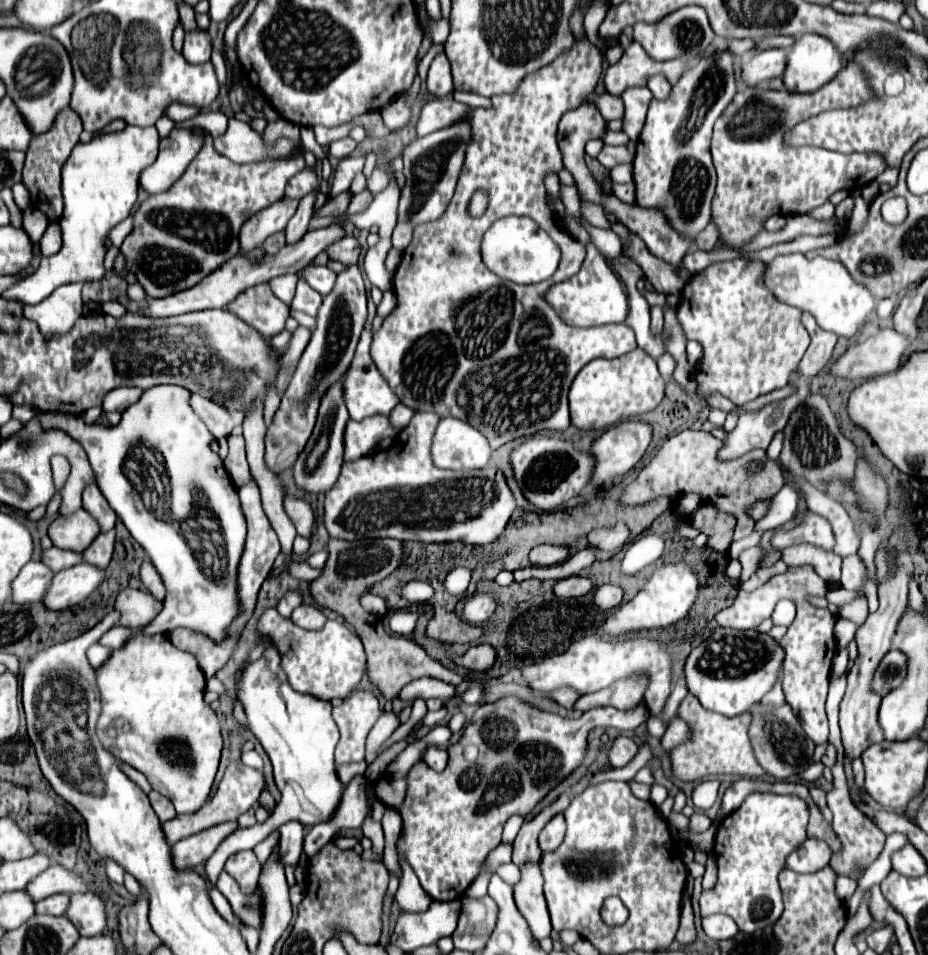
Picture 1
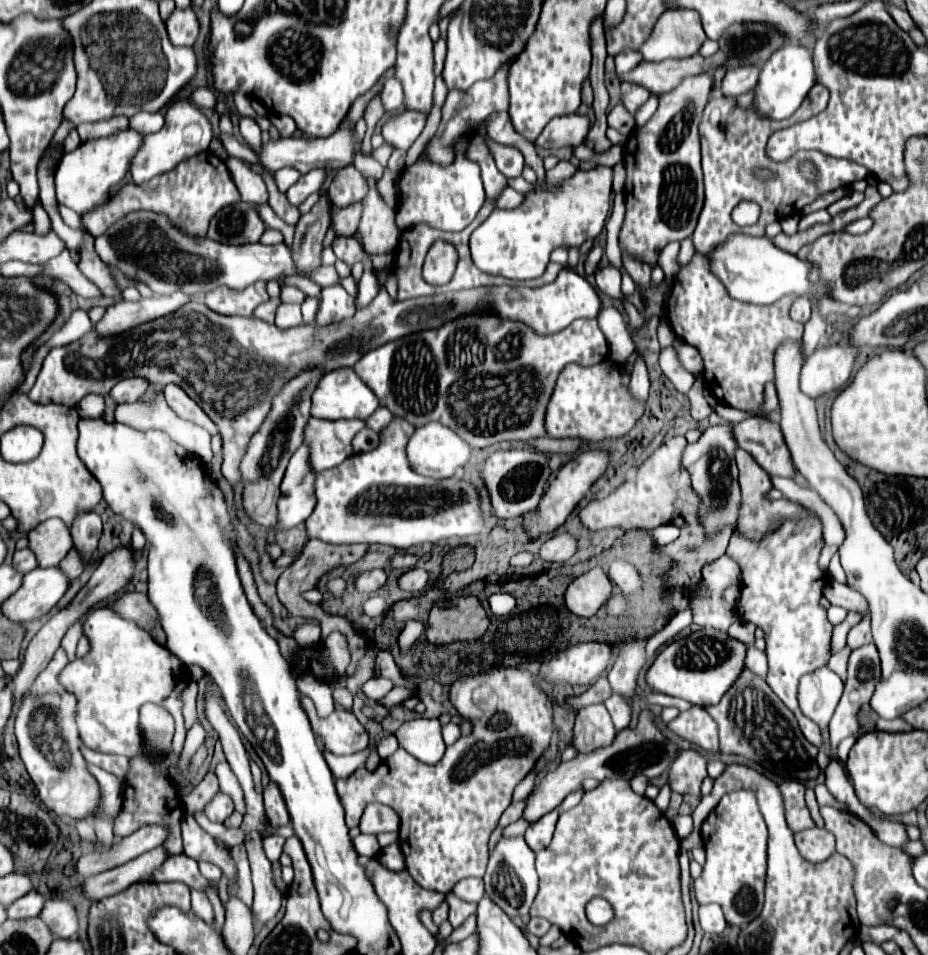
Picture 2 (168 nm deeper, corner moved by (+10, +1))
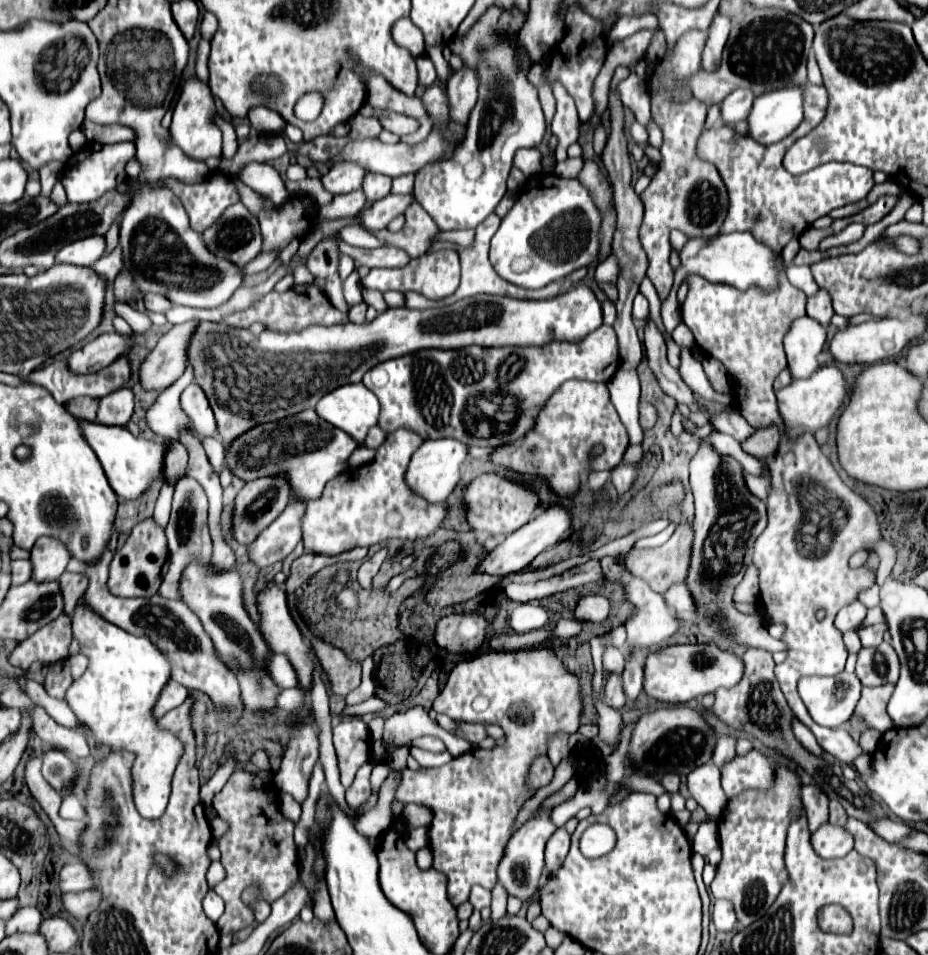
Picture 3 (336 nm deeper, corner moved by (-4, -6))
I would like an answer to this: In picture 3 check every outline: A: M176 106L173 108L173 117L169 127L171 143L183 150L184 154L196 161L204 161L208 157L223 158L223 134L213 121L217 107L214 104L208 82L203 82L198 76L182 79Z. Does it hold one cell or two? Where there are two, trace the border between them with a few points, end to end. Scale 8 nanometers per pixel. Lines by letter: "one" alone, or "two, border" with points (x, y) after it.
A: one

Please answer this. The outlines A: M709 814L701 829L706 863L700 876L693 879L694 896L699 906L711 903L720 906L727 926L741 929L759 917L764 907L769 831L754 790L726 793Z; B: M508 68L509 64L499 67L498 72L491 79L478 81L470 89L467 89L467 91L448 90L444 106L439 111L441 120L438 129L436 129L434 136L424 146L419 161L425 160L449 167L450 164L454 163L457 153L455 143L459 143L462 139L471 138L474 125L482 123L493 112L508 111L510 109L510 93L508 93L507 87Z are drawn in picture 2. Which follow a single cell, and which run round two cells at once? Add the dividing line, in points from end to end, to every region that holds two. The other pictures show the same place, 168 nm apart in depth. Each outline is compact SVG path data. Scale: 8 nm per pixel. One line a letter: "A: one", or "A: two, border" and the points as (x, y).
A: one
B: one

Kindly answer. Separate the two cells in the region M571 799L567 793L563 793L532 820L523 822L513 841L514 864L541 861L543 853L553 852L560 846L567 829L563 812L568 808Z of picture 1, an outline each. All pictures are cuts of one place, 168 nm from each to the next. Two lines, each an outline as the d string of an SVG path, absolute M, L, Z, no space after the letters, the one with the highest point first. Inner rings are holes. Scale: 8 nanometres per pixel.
M567 793L561 794L552 804L536 814L532 820L523 822L516 839L513 841L512 862L522 865L525 861L541 861L543 852L540 851L538 837L546 823L556 814L563 813L571 799Z
M563 813L556 814L546 823L538 837L540 851L543 853L553 852L560 846L566 835L567 824Z

